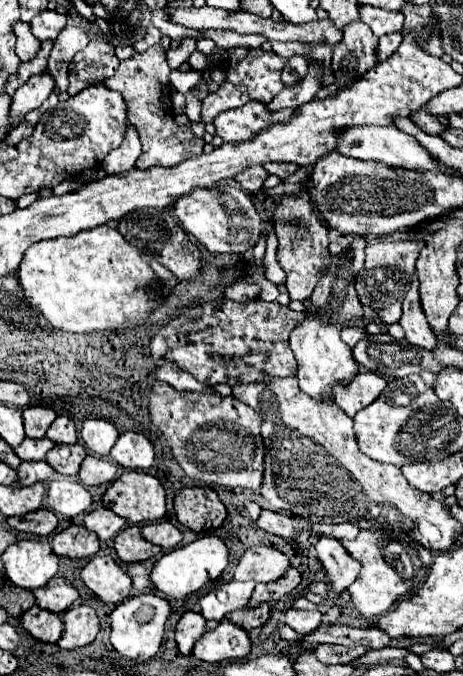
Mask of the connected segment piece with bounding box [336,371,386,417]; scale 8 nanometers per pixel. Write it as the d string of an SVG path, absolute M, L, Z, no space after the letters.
M358 373L346 389L336 389L336 403L348 417L354 417L358 409L364 409L372 401L378 399L382 389L386 387L386 379L378 373Z

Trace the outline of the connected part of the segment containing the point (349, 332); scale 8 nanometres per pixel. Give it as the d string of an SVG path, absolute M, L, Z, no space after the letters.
M350 327L350 329L344 329L344 331L342 331L342 341L344 341L346 345L350 345L350 347L354 347L358 341L362 341L362 339L366 339L366 337L370 337L370 335L366 333L366 327Z

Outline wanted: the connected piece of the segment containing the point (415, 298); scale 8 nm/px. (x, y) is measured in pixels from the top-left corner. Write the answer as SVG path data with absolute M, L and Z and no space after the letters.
M414 277L412 285L410 285L410 291L404 299L404 313L402 313L402 319L400 319L400 325L404 327L406 331L406 341L410 345L418 345L418 347L426 347L426 349L434 349L438 343L436 343L436 335L434 331L430 329L428 321L426 321L426 315L422 313L422 303L420 303L420 281L418 277Z

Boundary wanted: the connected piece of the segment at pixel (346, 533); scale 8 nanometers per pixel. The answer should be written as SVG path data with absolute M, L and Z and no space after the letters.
M340 523L340 525L314 525L312 529L316 529L320 535L324 537L334 537L338 541L342 539L354 539L360 533L358 525L350 525L350 523Z

